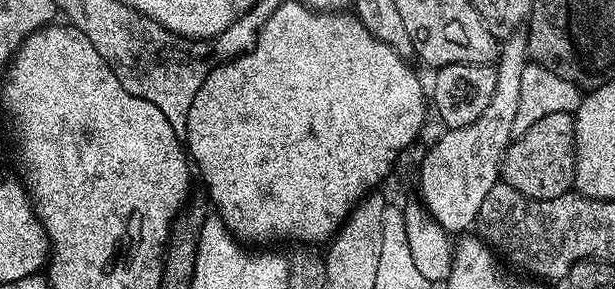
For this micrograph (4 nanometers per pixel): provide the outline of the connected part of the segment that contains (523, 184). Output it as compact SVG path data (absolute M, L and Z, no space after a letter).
M570 112L548 114L525 134L512 139L503 156L502 183L513 186L534 200L552 200L568 195L575 182L575 117Z

